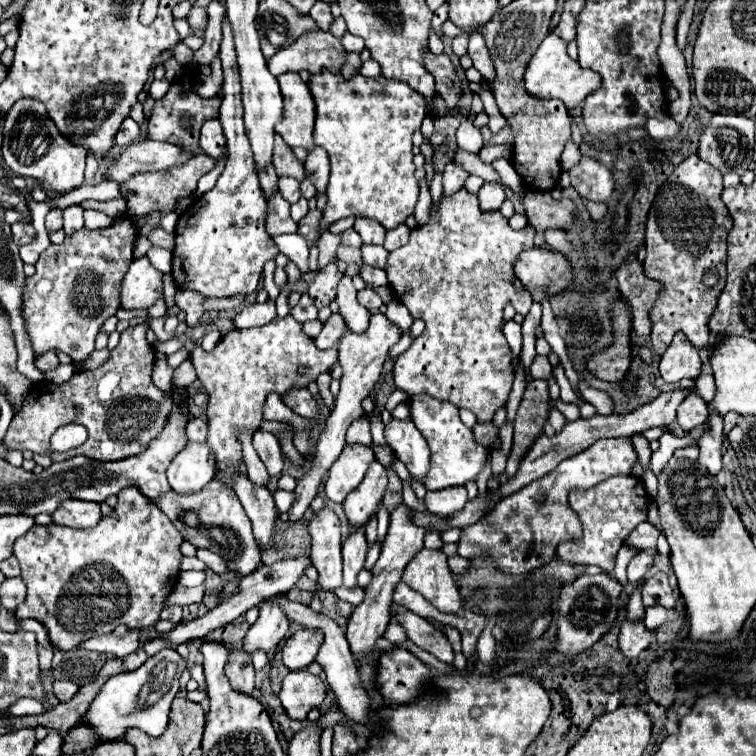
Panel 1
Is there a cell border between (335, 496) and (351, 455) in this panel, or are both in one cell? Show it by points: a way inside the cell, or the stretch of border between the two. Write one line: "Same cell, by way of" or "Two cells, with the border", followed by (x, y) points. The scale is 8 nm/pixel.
Same cell, by way of (341, 476)

